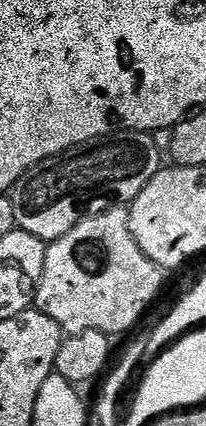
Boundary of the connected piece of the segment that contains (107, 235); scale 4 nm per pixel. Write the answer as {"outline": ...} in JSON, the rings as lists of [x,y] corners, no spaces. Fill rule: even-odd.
{"outline":[[[107,209],[93,217],[83,217],[75,227],[66,231],[57,241],[51,242],[46,251],[46,267],[42,267],[42,279],[36,288],[35,308],[50,315],[65,334],[82,331],[102,331],[109,335],[124,333],[140,321],[140,316],[152,305],[152,300],[164,285],[165,274],[138,247],[128,226],[128,209]]]}

